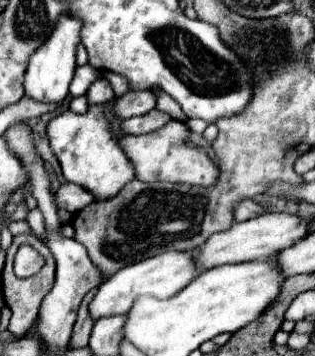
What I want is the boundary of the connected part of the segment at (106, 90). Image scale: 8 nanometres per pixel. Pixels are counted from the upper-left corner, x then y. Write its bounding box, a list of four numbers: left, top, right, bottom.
[86,79,114,105]

